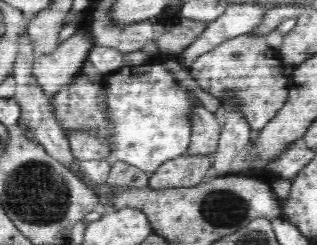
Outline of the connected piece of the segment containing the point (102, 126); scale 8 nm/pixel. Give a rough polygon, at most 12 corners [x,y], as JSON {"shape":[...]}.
{"shape":[[84,73],[49,95],[68,134],[94,129],[108,143],[103,118],[104,78]]}

